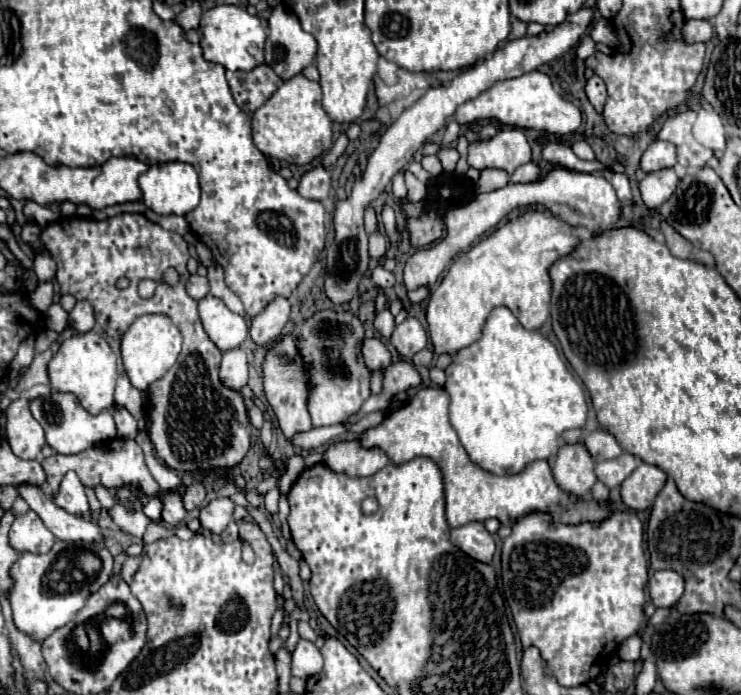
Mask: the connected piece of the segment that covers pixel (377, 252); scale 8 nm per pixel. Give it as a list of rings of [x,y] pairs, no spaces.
[[[376,231],[369,235],[368,237],[368,253],[370,257],[380,259],[384,256],[384,244],[386,252],[386,239],[379,232]]]

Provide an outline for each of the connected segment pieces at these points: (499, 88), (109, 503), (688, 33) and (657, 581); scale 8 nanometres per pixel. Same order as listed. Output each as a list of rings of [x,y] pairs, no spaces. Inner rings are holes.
[[[540,70],[528,72],[512,80],[496,82],[490,90],[482,92],[476,100],[464,102],[456,110],[454,118],[462,126],[468,126],[472,122],[482,122],[482,120],[496,120],[508,126],[530,128],[536,132],[550,132],[550,134],[570,134],[570,132],[576,132],[578,126],[582,124],[580,110],[572,102],[568,102],[562,94],[558,94],[552,86],[550,76]]]
[[[98,486],[94,492],[96,492],[96,496],[98,496],[98,500],[100,500],[100,504],[102,504],[104,510],[110,510],[110,508],[116,504],[116,500],[114,500],[114,492],[112,492],[112,490]]]
[[[686,20],[684,36],[688,42],[708,42],[714,34],[714,28],[708,20]]]
[[[660,570],[650,576],[648,592],[656,608],[672,608],[684,592],[684,580],[672,570]]]

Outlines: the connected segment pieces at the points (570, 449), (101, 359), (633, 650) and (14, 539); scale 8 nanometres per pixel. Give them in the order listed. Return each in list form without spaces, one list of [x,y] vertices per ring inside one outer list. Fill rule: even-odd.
[[[582,442],[564,444],[560,448],[552,474],[554,474],[560,490],[564,490],[576,498],[590,496],[592,486],[596,484],[594,460],[590,458],[590,454],[582,446]]]
[[[96,330],[74,334],[72,338],[64,340],[52,362],[48,364],[48,376],[52,388],[60,392],[72,392],[80,400],[82,408],[90,414],[100,414],[102,410],[114,408],[114,388],[118,378],[116,356],[110,350],[108,342]]]
[[[632,636],[632,638],[628,638],[626,642],[620,644],[618,656],[620,656],[620,660],[630,660],[630,662],[634,662],[634,660],[638,660],[638,656],[640,656],[640,648],[642,648],[642,640],[640,640],[638,636]]]
[[[32,510],[18,516],[10,528],[10,546],[18,552],[48,552],[54,544],[54,534],[44,526],[40,516]]]

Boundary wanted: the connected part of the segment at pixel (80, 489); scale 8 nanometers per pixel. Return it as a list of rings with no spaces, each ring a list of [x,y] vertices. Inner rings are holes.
[[[68,472],[60,484],[60,492],[54,498],[54,504],[64,508],[70,514],[86,516],[88,514],[88,498],[80,478],[74,472]]]

